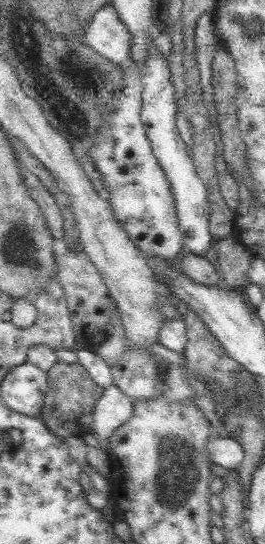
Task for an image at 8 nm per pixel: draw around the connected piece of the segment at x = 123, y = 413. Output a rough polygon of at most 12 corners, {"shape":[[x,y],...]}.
{"shape":[[118,384],[105,388],[94,411],[93,437],[110,437],[130,417],[133,398]]}

